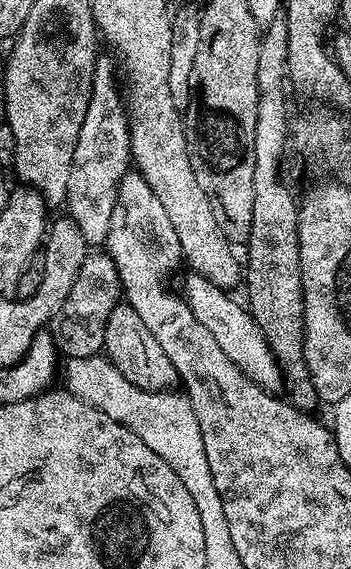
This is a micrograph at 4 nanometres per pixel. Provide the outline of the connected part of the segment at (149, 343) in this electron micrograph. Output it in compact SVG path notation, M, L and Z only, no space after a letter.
M120 302L105 322L103 352L111 365L121 370L121 374L125 374L129 382L133 382L133 386L141 386L143 390L150 392L166 392L180 383L177 370L173 362L169 362L165 350L161 350L157 338L153 338L153 333L147 329L145 322L141 322L137 310L133 310L133 306L126 302Z

